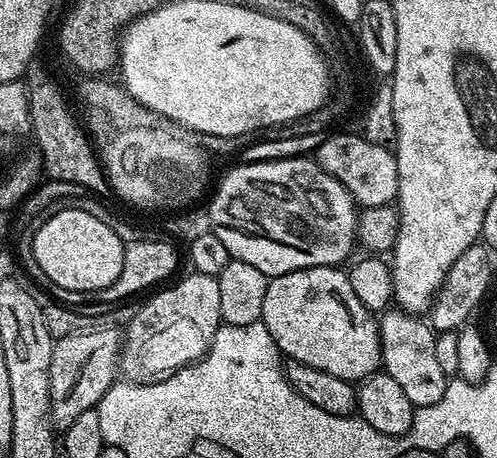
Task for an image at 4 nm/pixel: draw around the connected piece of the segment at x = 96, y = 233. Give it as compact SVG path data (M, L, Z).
M61 208L56 212L58 214L50 213L50 218L31 234L36 263L43 268L50 284L59 284L59 288L75 292L102 290L115 284L119 272L123 272L125 243L112 228L88 212L78 208Z

